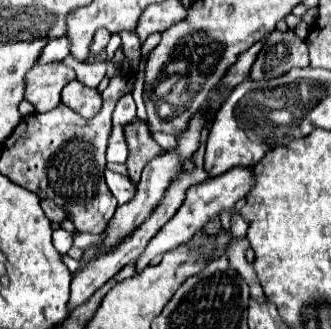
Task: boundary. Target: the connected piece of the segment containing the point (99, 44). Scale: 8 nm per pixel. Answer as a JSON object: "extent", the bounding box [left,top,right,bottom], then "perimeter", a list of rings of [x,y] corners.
{"extent":[90,28,112,54],"perimeter":[[[98,28],[96,34],[94,34],[94,38],[92,38],[90,52],[92,52],[92,54],[98,54],[100,50],[104,50],[106,44],[108,44],[108,40],[110,40],[110,36],[112,36],[112,34],[110,34],[106,28]]]}

